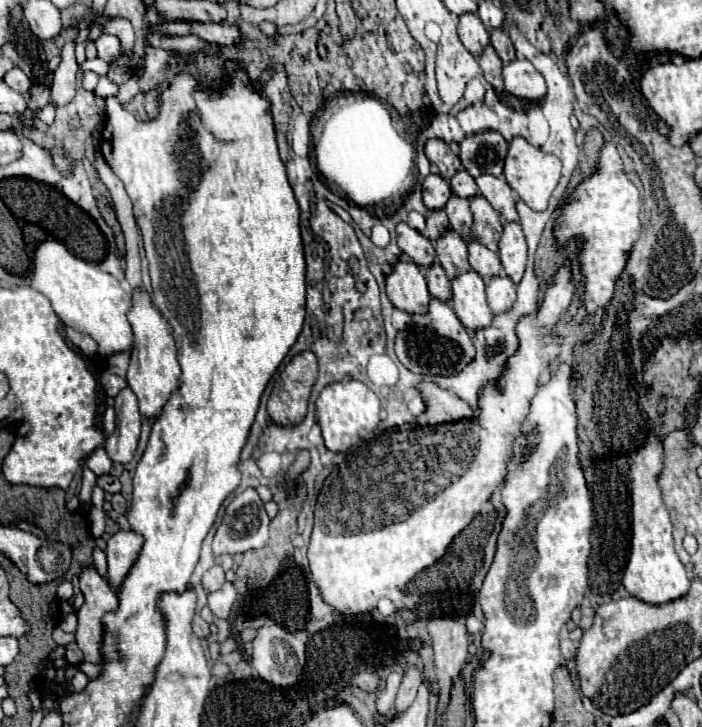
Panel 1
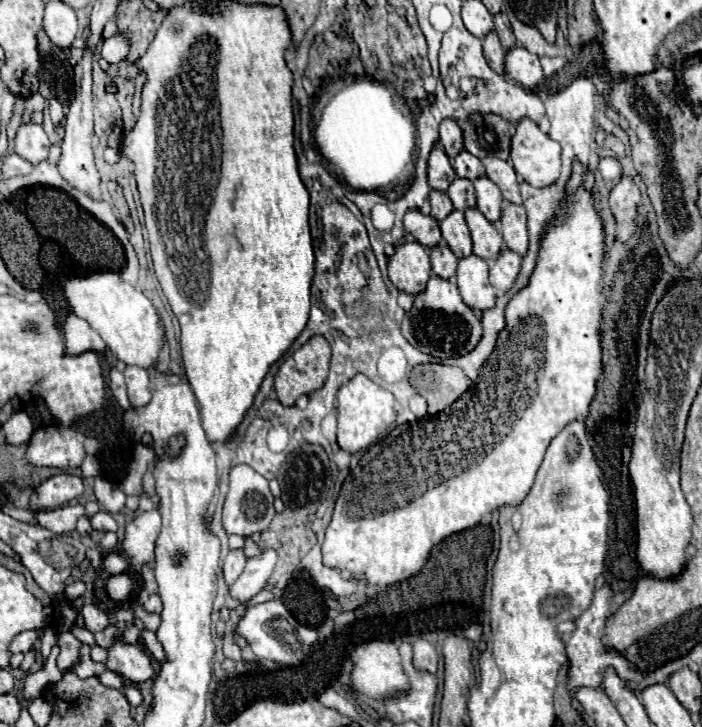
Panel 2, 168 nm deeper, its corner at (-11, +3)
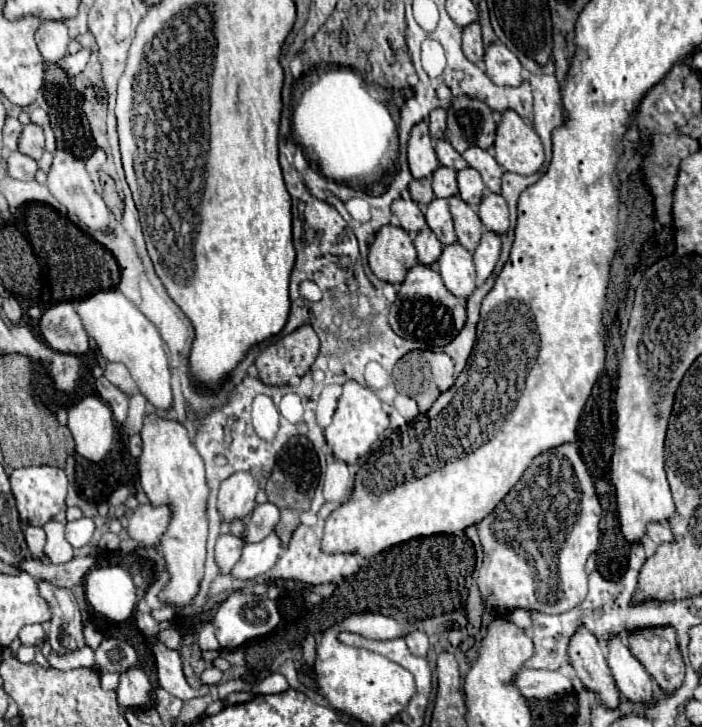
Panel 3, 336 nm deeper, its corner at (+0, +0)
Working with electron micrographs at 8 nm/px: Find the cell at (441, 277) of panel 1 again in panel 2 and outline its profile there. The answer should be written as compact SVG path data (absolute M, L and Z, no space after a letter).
M444 243L430 249L430 263L432 263L432 271L442 279L452 279L456 275L458 259L450 251L450 247Z

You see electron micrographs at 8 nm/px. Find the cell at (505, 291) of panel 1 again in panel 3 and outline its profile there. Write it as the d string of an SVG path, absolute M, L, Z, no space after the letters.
M483 232L475 252L473 252L473 262L475 262L475 270L477 270L477 284L483 284L497 260L499 260L499 252L501 252L501 240L499 240L499 234L497 232Z

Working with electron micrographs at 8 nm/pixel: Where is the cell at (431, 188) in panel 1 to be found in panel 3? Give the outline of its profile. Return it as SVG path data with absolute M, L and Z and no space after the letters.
M417 122L409 132L407 162L413 178L427 178L439 166L433 142L429 138L427 122Z

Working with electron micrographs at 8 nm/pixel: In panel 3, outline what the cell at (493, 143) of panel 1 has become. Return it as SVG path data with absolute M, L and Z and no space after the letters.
M457 96L447 110L445 136L457 152L465 152L469 146L491 148L495 142L497 124L493 110L479 98Z

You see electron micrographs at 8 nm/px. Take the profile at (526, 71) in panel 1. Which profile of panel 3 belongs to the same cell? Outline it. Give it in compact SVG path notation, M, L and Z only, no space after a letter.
M491 44L483 56L487 76L499 86L519 86L523 82L523 68L517 56L503 44Z

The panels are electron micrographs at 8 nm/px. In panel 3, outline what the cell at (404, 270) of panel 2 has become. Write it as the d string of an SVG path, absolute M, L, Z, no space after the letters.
M399 226L379 228L373 244L369 244L369 268L377 278L391 284L401 284L409 266L417 262L417 252L411 236Z

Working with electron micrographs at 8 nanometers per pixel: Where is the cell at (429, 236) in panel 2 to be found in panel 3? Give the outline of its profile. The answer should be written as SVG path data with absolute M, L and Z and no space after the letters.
M399 198L399 200L395 200L395 202L391 204L391 210L393 210L393 214L399 218L401 228L405 228L407 232L415 234L417 230L427 228L427 222L425 222L423 210L421 210L421 206L419 206L417 202Z

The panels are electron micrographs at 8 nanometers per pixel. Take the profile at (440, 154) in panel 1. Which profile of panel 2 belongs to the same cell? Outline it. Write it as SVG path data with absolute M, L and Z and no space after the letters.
M446 119L440 123L440 147L446 151L450 159L456 159L464 151L462 143L462 129L456 121Z

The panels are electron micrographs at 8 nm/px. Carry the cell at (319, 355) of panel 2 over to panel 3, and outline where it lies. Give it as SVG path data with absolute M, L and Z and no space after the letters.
M309 324L299 326L295 332L281 336L259 352L255 366L265 384L281 386L291 376L303 376L313 366L319 354L319 338Z

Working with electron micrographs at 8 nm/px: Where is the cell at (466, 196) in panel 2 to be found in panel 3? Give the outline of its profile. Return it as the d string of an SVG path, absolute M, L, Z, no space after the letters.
M439 166L433 176L431 176L431 184L433 184L433 192L437 198L449 198L453 194L457 194L457 170L447 168L447 166Z

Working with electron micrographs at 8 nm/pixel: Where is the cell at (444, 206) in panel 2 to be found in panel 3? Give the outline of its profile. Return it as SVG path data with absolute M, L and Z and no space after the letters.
M429 178L411 180L409 192L411 192L411 198L413 198L415 202L419 202L421 206L427 206L427 204L435 198L435 194L433 194L433 190L431 190L431 180L429 180Z

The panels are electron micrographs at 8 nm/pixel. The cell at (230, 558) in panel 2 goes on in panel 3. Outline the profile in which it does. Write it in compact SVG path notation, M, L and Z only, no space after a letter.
M233 534L219 536L217 546L215 546L215 560L217 560L221 572L231 572L235 562L241 558L243 544L245 542L241 536L233 536Z

